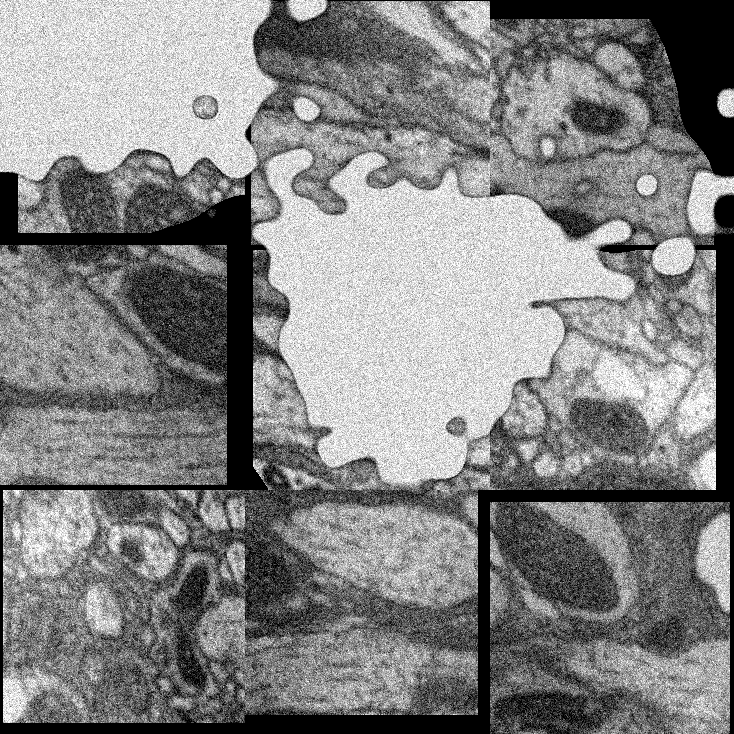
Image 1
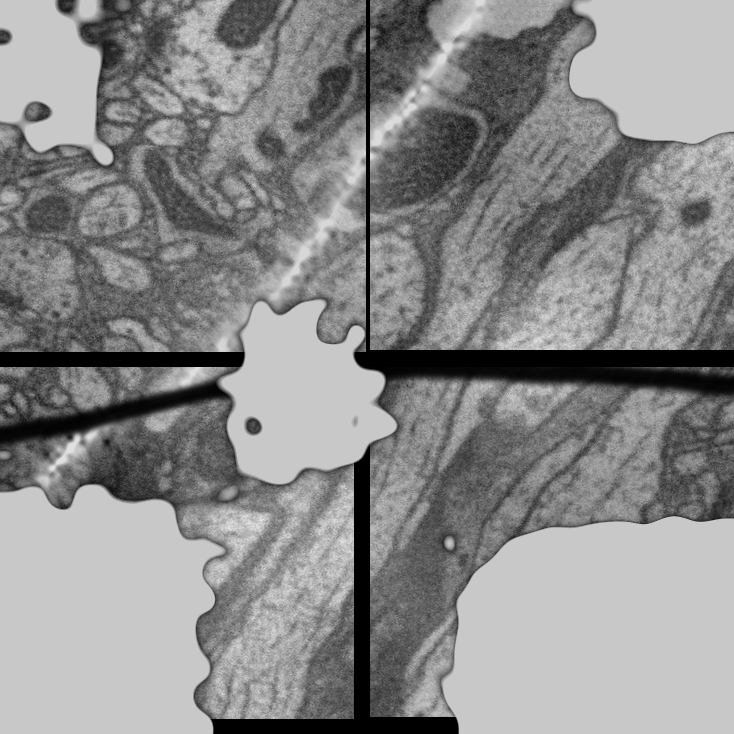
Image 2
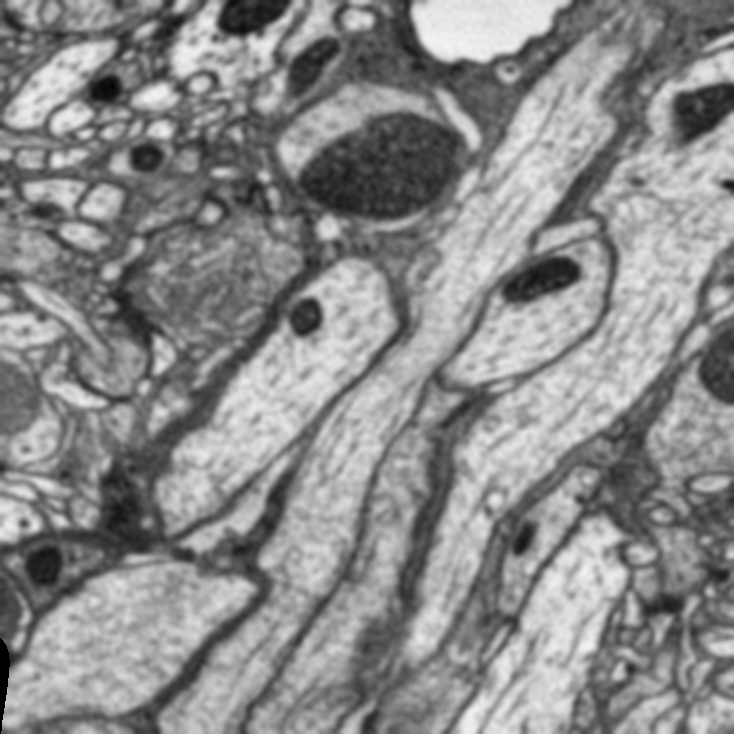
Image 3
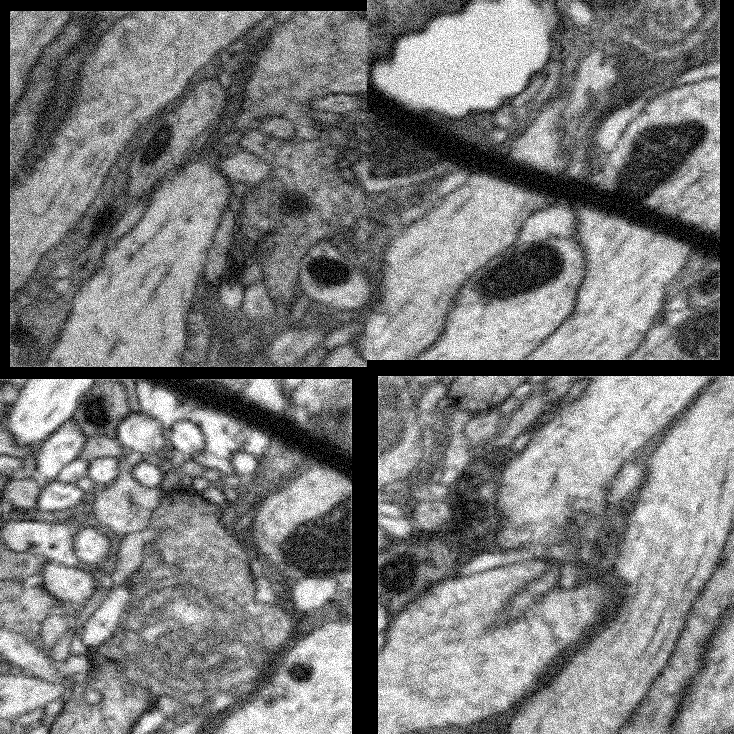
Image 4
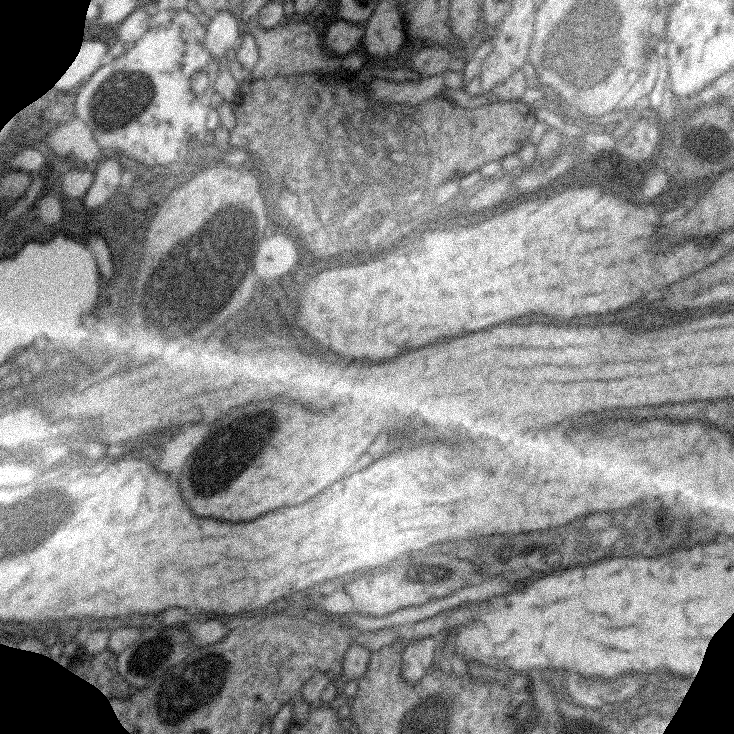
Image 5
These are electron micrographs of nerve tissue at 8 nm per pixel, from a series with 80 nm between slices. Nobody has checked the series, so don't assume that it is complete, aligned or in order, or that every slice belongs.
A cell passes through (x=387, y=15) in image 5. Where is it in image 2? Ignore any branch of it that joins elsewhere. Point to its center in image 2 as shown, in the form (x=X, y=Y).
(x=132, y=275)

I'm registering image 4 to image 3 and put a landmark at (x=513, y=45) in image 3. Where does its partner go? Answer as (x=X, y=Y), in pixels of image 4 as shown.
(x=512, y=88)

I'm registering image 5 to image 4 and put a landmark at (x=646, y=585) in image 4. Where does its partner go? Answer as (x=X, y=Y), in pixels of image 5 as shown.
(x=598, y=365)

